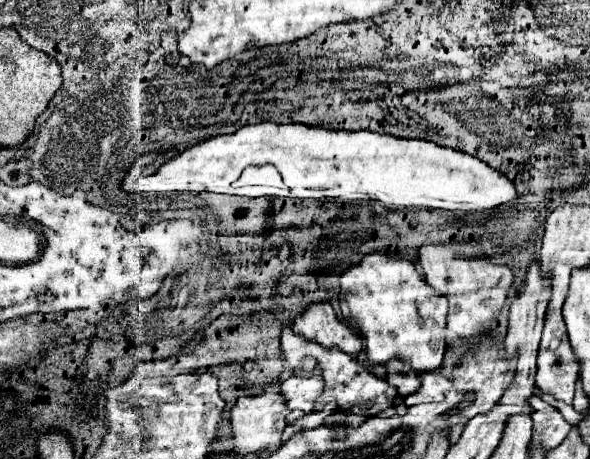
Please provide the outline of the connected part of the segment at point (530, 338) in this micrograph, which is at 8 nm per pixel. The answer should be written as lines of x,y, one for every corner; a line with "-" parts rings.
538,261
528,267
526,285
520,289
520,297
510,307
510,325
504,345
508,358
516,359
516,375
510,383
506,395
502,395
500,405
530,405
530,397
534,395
534,375
536,375
536,353
540,343
540,333
544,327
546,303
550,301
550,293
546,291
546,283
542,283
542,273
538,271

